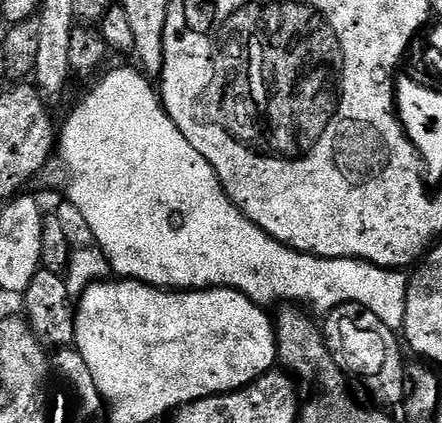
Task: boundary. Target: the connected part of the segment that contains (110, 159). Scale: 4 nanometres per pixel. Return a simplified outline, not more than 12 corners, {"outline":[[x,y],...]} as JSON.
{"outline":[[142,71],[59,130],[53,178],[114,275],[354,302],[405,324],[408,277],[277,242]]}

